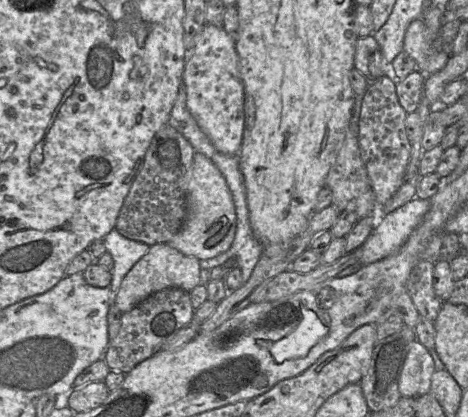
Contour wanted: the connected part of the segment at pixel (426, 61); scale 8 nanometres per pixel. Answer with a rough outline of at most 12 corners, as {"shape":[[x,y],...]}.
{"shape":[[422,18],[406,30],[403,51],[416,71],[431,75],[446,66],[450,55],[427,41]]}

